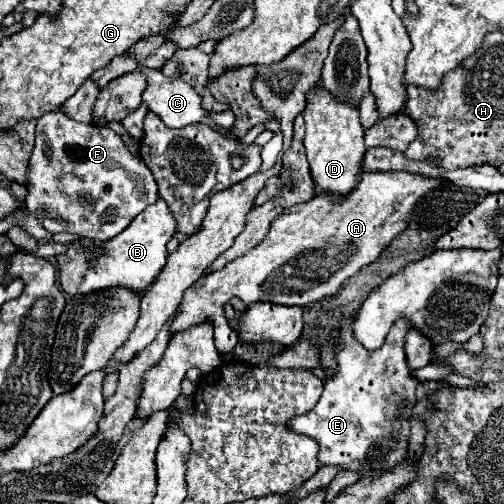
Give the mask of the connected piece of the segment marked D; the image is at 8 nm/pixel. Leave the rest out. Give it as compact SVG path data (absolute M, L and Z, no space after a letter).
M322 84L310 92L310 104L306 104L304 112L306 120L306 136L304 146L312 170L312 178L316 184L316 194L348 194L360 174L360 164L366 152L364 146L364 128L360 124L358 108L350 108L350 104L338 104Z

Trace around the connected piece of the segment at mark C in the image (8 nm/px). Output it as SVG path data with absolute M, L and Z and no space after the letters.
M160 70L144 72L148 86L142 94L144 104L170 128L184 128L200 122L208 112L202 108L202 96L182 78L168 78Z

